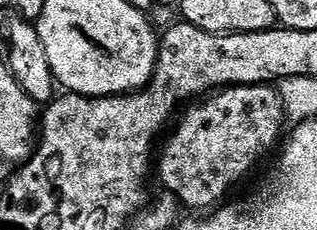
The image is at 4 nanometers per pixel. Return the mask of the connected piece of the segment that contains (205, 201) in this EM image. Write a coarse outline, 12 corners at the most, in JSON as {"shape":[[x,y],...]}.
{"shape":[[277,87],[191,103],[156,176],[190,208],[217,209],[274,147]]}

